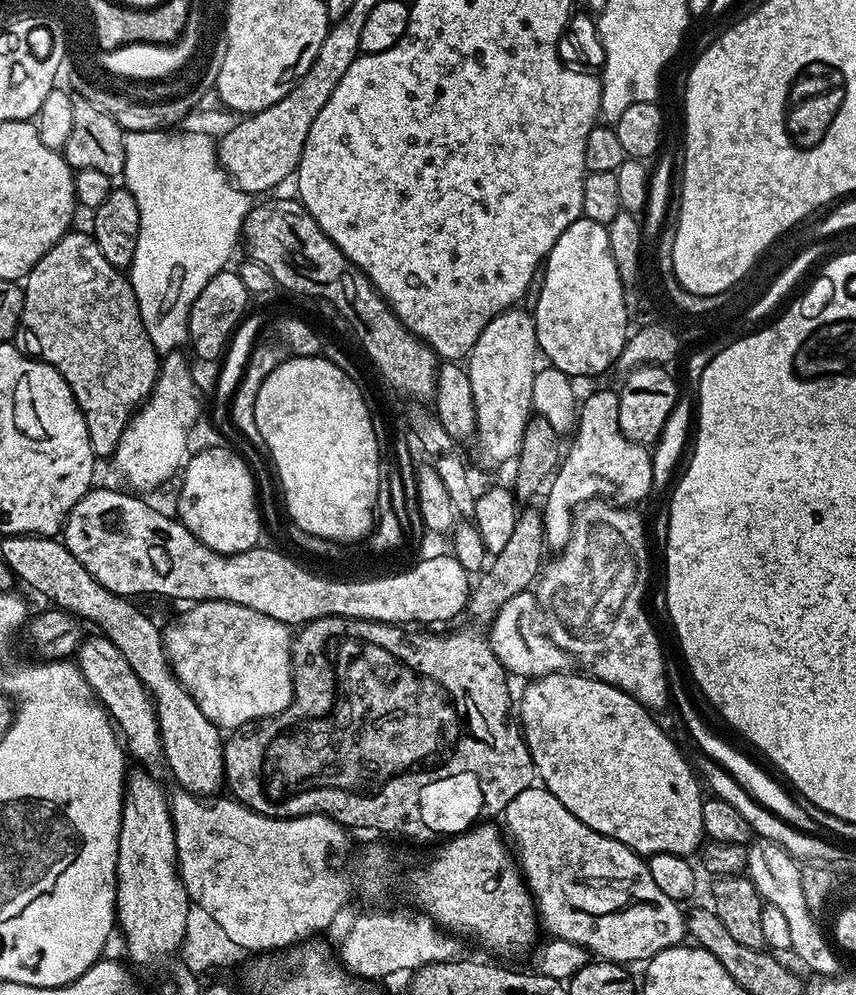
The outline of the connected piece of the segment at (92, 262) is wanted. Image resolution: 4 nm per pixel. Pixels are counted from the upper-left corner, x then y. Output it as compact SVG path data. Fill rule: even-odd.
M70 230L54 247L46 250L44 257L24 277L22 324L32 331L40 347L39 359L58 370L70 386L82 410L82 418L86 418L92 452L98 458L108 458L116 451L126 426L152 393L156 375L160 373L162 356L154 342L150 342L150 334L146 334L131 279L121 269L106 262L106 254L98 250L96 241L87 231L76 231Z

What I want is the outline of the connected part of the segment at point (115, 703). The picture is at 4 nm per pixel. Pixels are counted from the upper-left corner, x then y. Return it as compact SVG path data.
M88 634L83 637L74 653L75 663L83 674L85 682L92 689L95 699L99 701L118 729L127 751L131 755L133 752L138 759L145 760L148 764L154 763L155 760L159 761L162 756L160 731L156 721L156 705L148 695L148 689L144 687L138 674L134 674L130 662L122 658L122 650L118 650L118 646L114 646L114 642L110 642L102 634L95 635Z

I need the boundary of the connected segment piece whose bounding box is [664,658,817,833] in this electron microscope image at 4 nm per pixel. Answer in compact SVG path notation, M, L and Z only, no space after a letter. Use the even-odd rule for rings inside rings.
M672 658L667 659L664 664L664 671L668 678L668 687L670 696L684 722L684 726L691 738L698 744L702 753L707 759L719 764L733 779L735 779L743 789L757 801L760 805L780 817L783 821L792 825L793 828L806 833L815 833L816 822L810 816L811 811L798 803L794 802L791 796L770 776L768 776L758 765L754 764L746 755L730 746L726 741L713 734L706 726L705 722L698 716L698 712L686 694L684 680L680 674L677 664L672 661Z

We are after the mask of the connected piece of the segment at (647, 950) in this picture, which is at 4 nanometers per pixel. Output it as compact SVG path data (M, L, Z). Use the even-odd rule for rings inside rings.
M533 786L522 790L522 794L518 794L518 798L514 798L509 804L503 805L504 824L508 827L508 832L512 835L512 840L516 843L516 852L514 848L514 856L518 861L518 867L523 875L524 882L531 892L533 901L538 913L538 920L541 925L544 924L552 931L551 935L557 940L569 940L578 946L587 948L593 957L601 960L610 960L614 964L623 964L632 966L635 960L647 962L653 956L657 956L662 950L677 947L681 943L680 939L685 939L685 913L680 913L681 905L677 901L666 898L666 894L662 894L662 890L658 890L658 885L654 883L654 878L648 869L648 860L638 855L634 850L627 848L622 842L618 842L609 836L598 834L594 830L590 830L590 826L586 826L578 818L574 818L574 814L570 814L570 810L566 810L566 806L562 806L562 802L558 802L558 798L554 794L550 794L547 788L543 786Z

